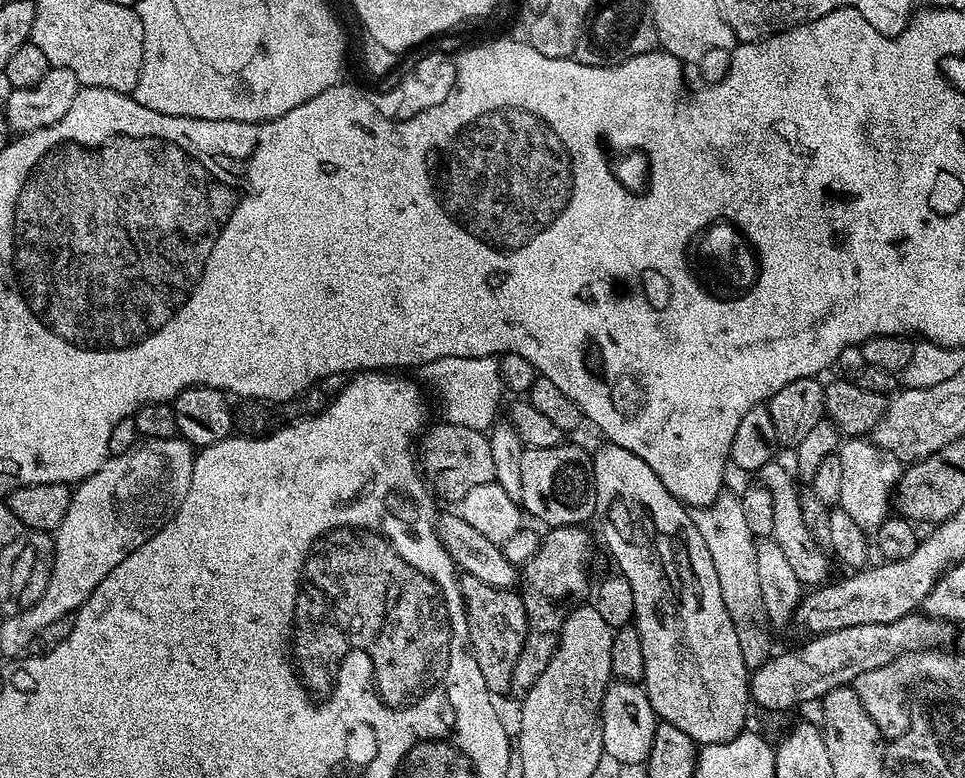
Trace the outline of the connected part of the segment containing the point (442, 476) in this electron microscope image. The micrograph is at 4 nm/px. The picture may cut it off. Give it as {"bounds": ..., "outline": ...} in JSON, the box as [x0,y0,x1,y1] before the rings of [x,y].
{"bounds":[418,422,495,502],"outline":[[[440,422],[430,428],[419,441],[418,463],[424,479],[441,501],[458,502],[469,490],[474,490],[474,486],[495,481],[494,457],[490,455],[490,442],[483,431],[447,422]]]}

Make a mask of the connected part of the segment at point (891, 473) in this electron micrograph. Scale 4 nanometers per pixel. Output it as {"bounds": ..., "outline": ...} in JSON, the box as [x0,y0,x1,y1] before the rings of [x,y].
{"bounds":[838,438,902,530],"outline":[[[848,438],[841,443],[838,455],[842,462],[842,494],[839,508],[846,510],[858,526],[875,530],[890,515],[896,484],[900,480],[902,461],[886,450],[879,448],[868,438]]]}

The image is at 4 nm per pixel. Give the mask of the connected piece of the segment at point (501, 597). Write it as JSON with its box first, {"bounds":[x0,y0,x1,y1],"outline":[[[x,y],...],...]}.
{"bounds":[460,576,528,693],"outline":[[[460,576],[460,593],[464,595],[464,609],[468,623],[468,644],[482,670],[482,679],[486,681],[489,692],[507,693],[510,678],[514,674],[514,662],[522,654],[522,646],[528,637],[528,619],[519,591],[486,586],[479,578]]]}

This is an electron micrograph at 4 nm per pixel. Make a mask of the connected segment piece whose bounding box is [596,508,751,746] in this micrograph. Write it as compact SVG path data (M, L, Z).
M596 508L596 516L602 521L602 536L606 546L614 558L619 573L628 580L632 587L634 596L634 626L639 630L639 637L642 640L642 656L644 679L642 686L650 698L651 708L656 712L657 717L663 722L672 726L677 726L684 734L689 734L692 741L698 746L716 745L718 742L732 741L747 727L746 716L748 706L750 707L750 688L749 677L750 668L746 666L746 658L742 648L742 642L738 634L736 621L729 611L726 610L726 604L722 599L721 586L718 583L718 574L715 573L714 560L710 555L710 550L706 547L706 542L699 533L697 524L693 518L688 520L616 520L608 508Z

